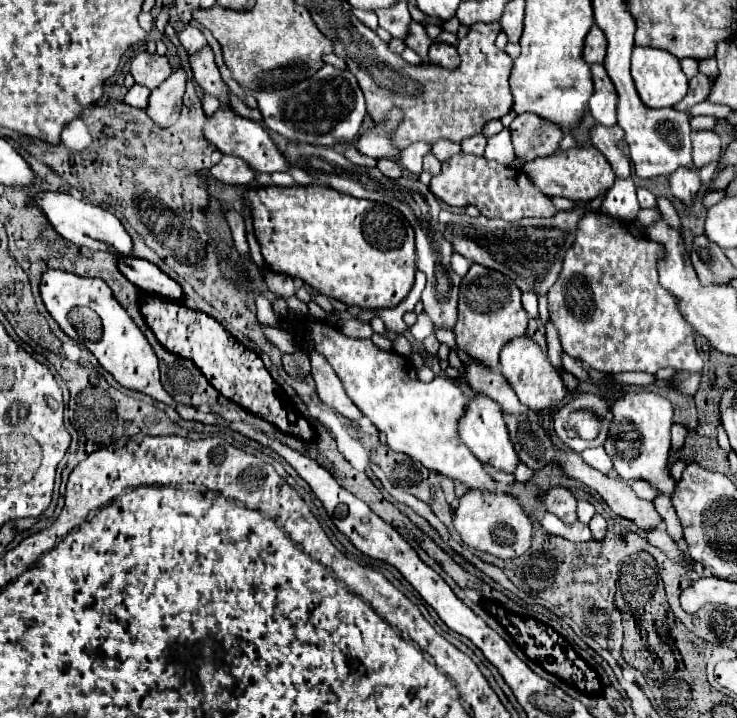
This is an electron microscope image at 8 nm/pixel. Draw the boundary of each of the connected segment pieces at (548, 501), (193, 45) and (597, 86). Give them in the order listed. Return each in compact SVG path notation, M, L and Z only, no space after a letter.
M550 488L546 494L540 494L542 506L558 516L562 522L576 522L576 498L566 488Z
M184 26L184 30L178 34L178 40L188 52L196 52L202 46L206 46L204 34L198 28L194 28L194 26Z
M602 64L592 66L592 78L594 78L594 94L590 98L590 112L602 126L614 126L616 124L616 88L612 80L606 76L606 70Z

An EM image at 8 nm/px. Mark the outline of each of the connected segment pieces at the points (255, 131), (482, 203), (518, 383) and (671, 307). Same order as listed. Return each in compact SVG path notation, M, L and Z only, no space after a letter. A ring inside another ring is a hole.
M222 104L222 110L214 112L214 116L206 120L204 138L206 138L212 146L216 146L216 150L220 150L222 154L232 154L232 156L238 156L238 158L246 160L256 172L268 172L268 174L272 174L286 170L286 172L292 174L292 178L294 178L296 184L302 184L302 186L314 184L314 180L312 180L304 170L300 170L300 168L290 168L290 166L286 164L284 156L280 154L280 150L276 148L276 144L270 140L270 136L266 134L266 130L264 130L258 122L254 122L254 120L250 120L250 118L244 118L244 116L240 116L240 114L236 114L236 112L232 112L232 110L230 110L228 106L224 106L224 104Z
M464 152L442 162L442 172L432 178L430 190L434 192L436 198L440 198L450 206L458 206L458 208L476 206L482 216L502 218L508 222L522 220L526 216L550 218L554 216L554 212L558 212L552 200L548 196L542 196L542 192L538 192L538 188L530 184L528 176L520 168L502 166L494 160L486 160L482 156L464 154Z
M528 336L514 338L514 340L510 340L510 344L506 344L506 348L502 348L502 352L500 352L500 370L502 370L502 376L514 388L518 400L536 414L540 414L544 410L552 410L566 396L566 386L564 386L560 374L546 360L540 346Z
M588 212L580 220L576 242L572 250L566 252L560 278L548 292L550 318L558 328L564 352L598 372L656 374L660 368L700 370L702 358L694 344L694 328L682 318L674 296L658 282L656 262L662 254L662 246L648 238L634 238L626 228L626 222L602 216L600 212Z

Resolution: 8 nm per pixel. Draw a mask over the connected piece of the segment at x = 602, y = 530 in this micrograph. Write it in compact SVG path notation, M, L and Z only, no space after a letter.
M594 514L594 518L590 520L590 530L592 530L592 536L594 540L602 540L604 534L606 534L606 520L600 516L600 514Z

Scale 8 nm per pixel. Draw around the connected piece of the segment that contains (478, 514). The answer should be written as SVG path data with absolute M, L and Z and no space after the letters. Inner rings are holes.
M468 490L460 498L460 506L454 512L454 528L462 542L480 552L488 552L502 560L514 560L522 556L532 544L532 522L524 514L520 502L506 494L490 494L486 490Z

